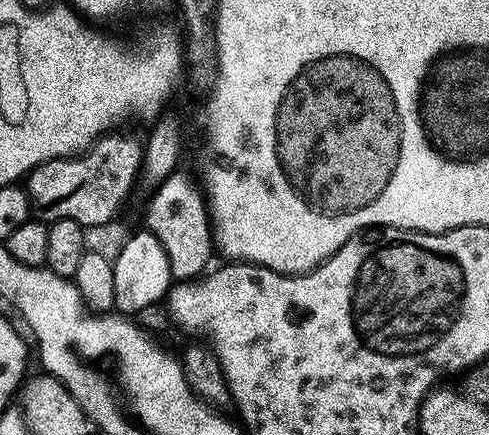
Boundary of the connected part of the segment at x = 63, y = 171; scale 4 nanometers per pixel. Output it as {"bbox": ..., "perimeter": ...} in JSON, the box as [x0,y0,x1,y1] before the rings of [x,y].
{"bbox":[26,132,144,228],"perimeter":[[[109,132],[97,138],[82,154],[70,158],[55,158],[32,167],[31,172],[26,175],[26,189],[33,215],[39,221],[51,224],[58,220],[74,220],[85,228],[104,226],[123,208],[128,193],[137,185],[137,174],[144,158],[144,147],[140,138],[138,140],[120,133]]]}

